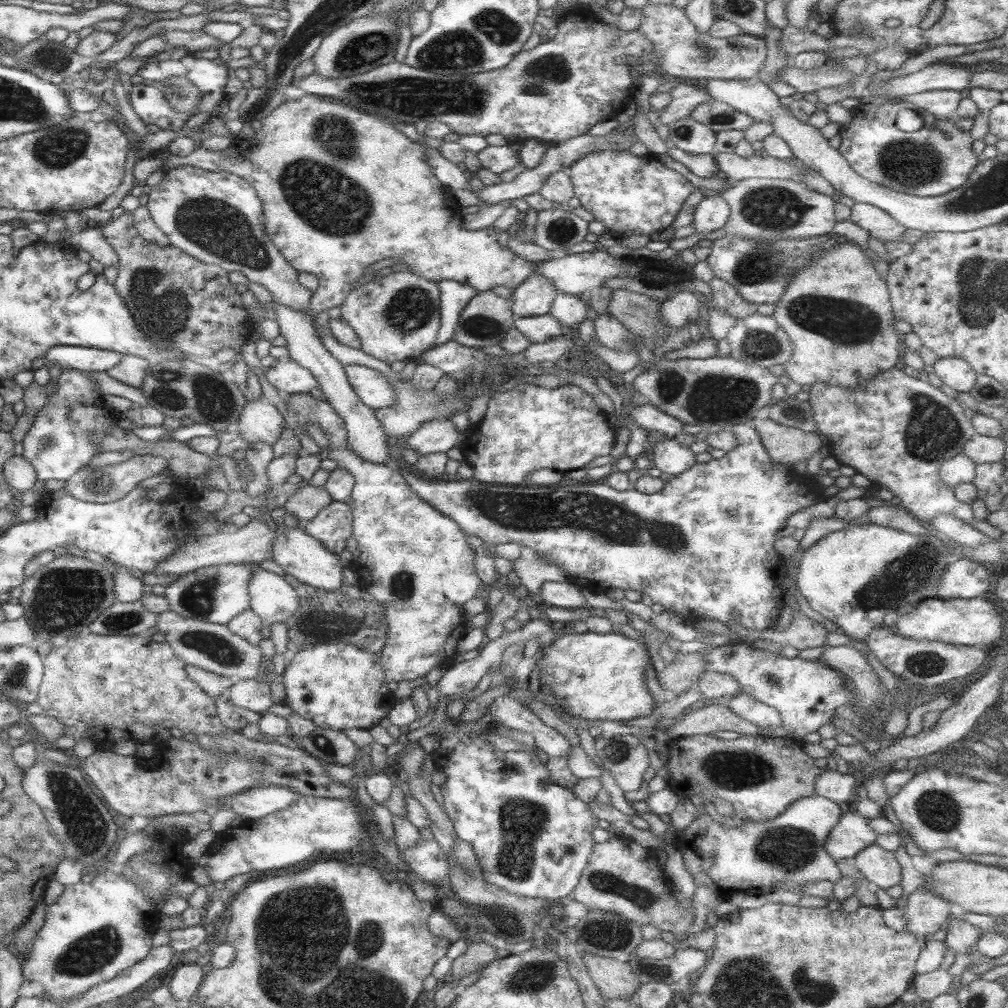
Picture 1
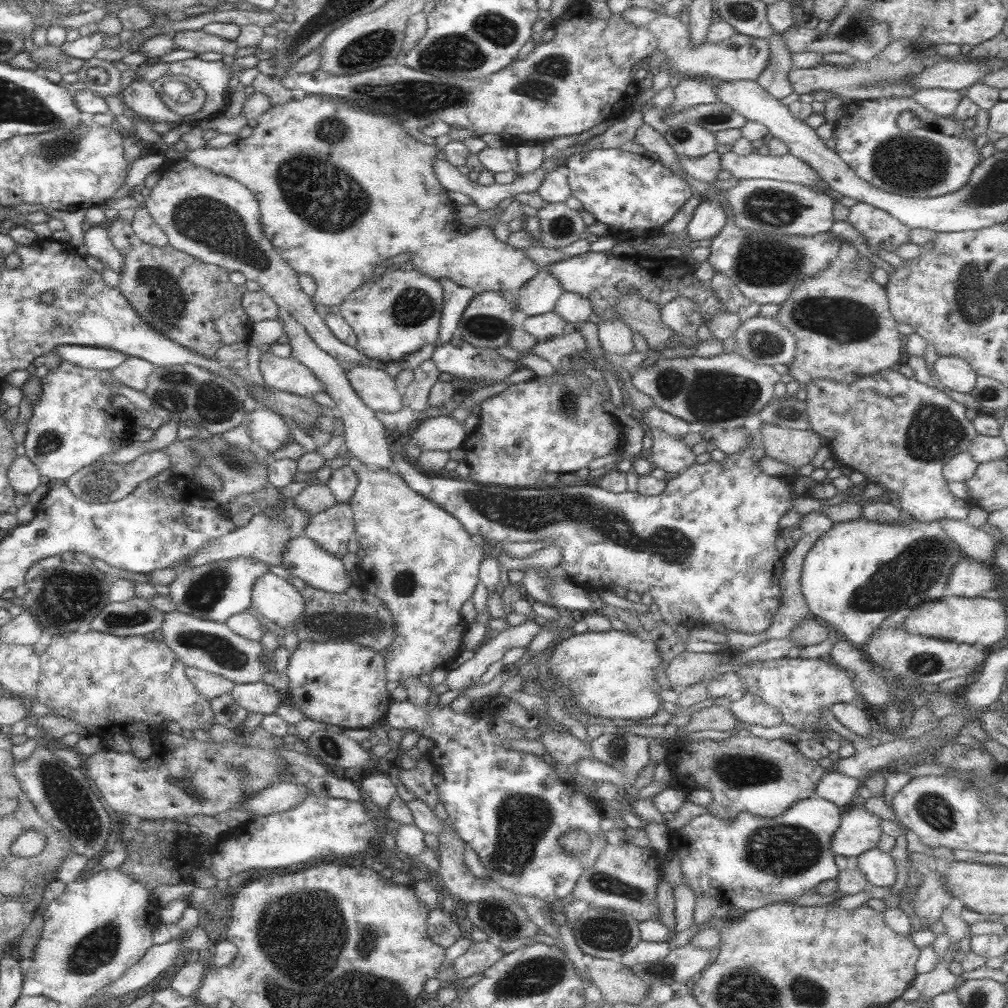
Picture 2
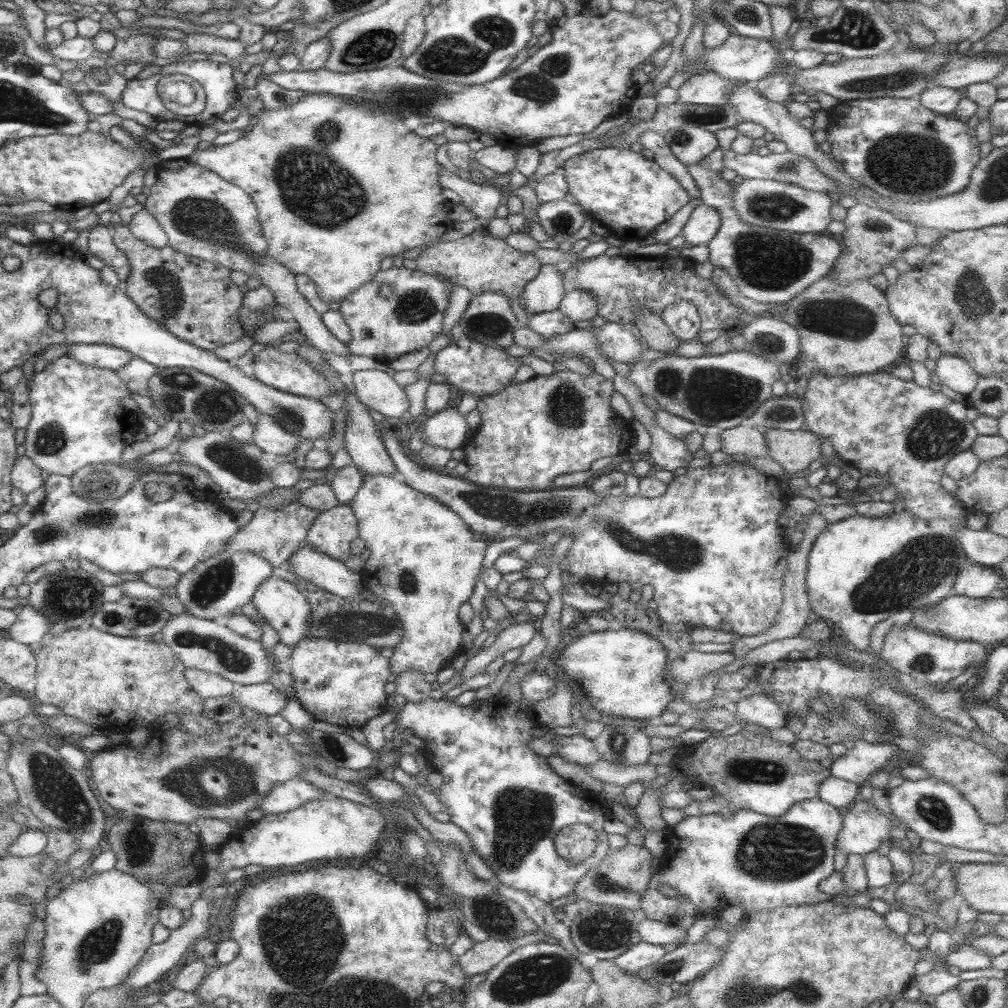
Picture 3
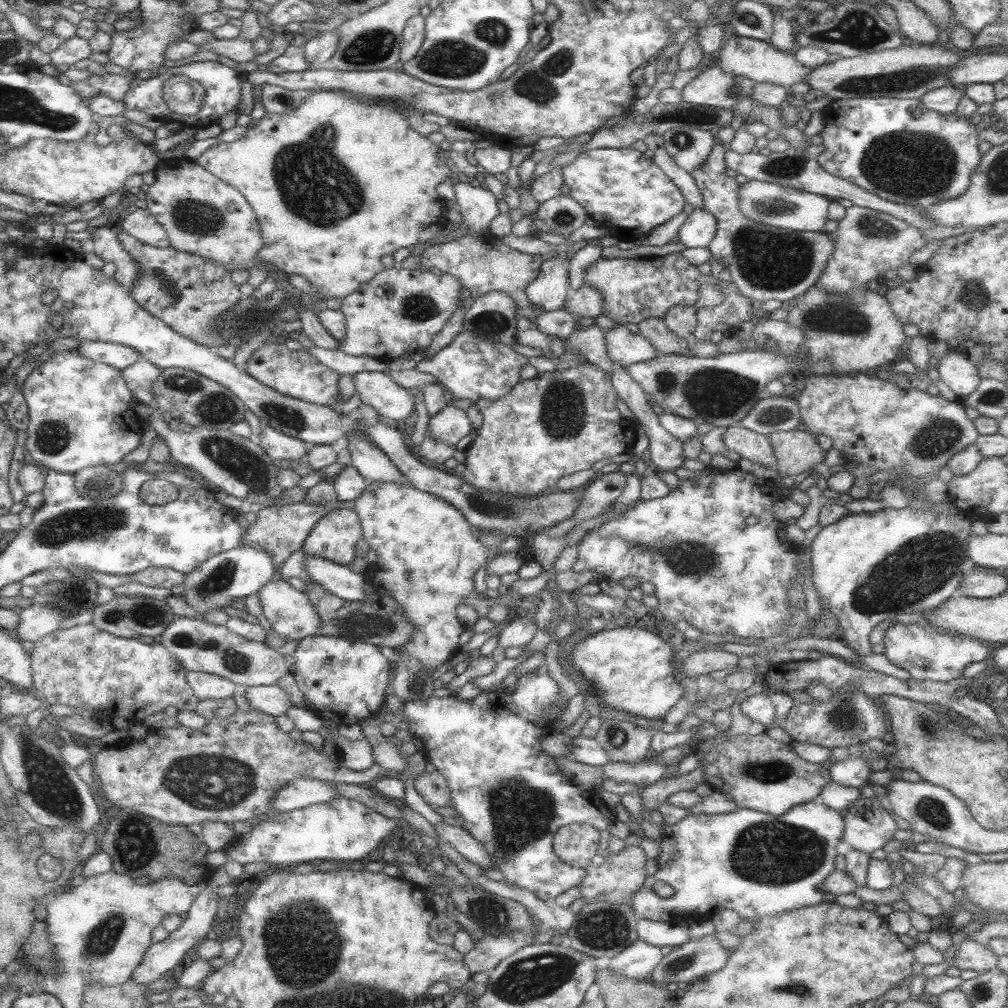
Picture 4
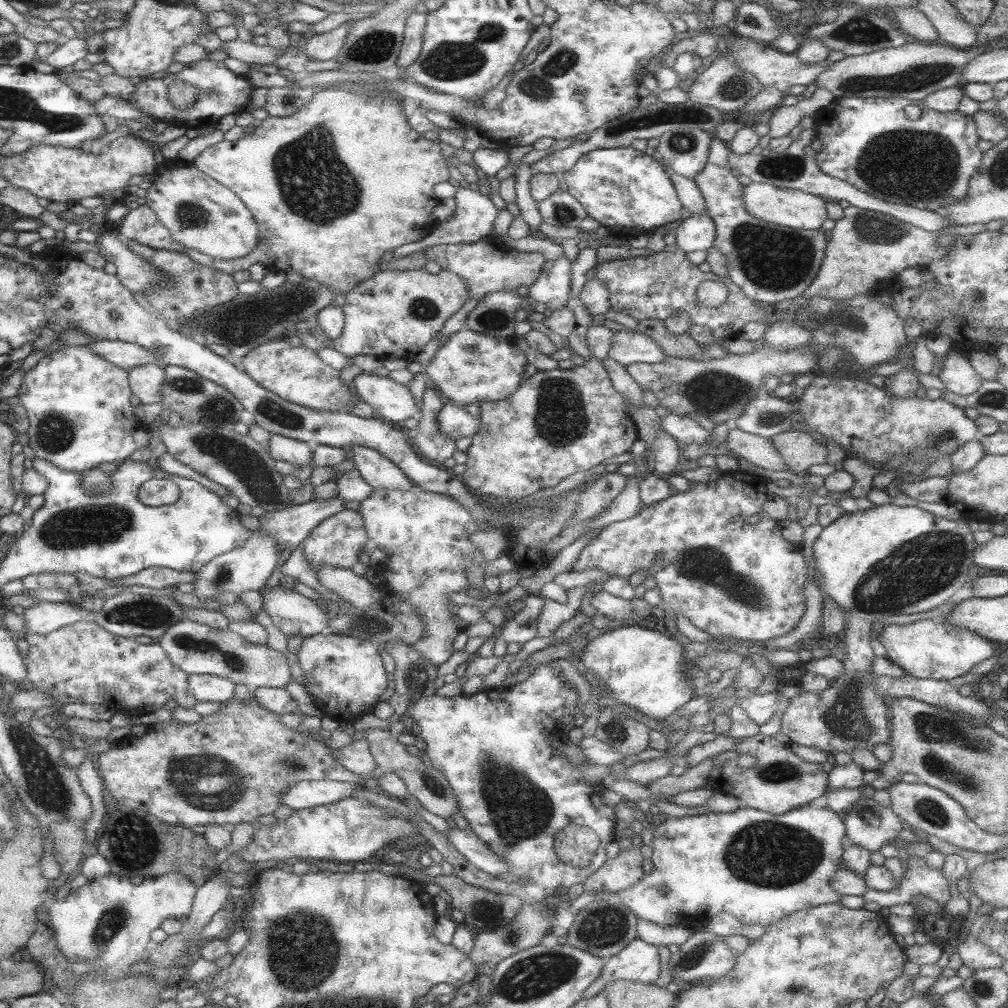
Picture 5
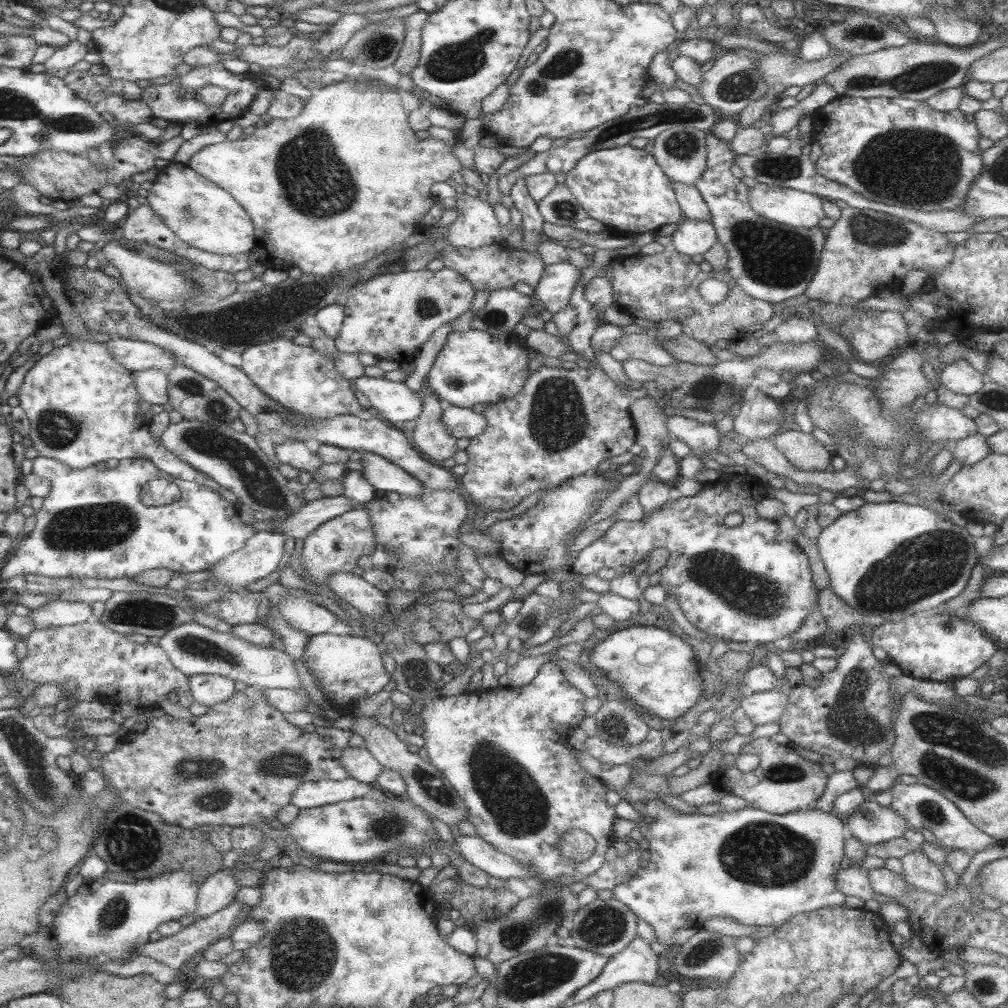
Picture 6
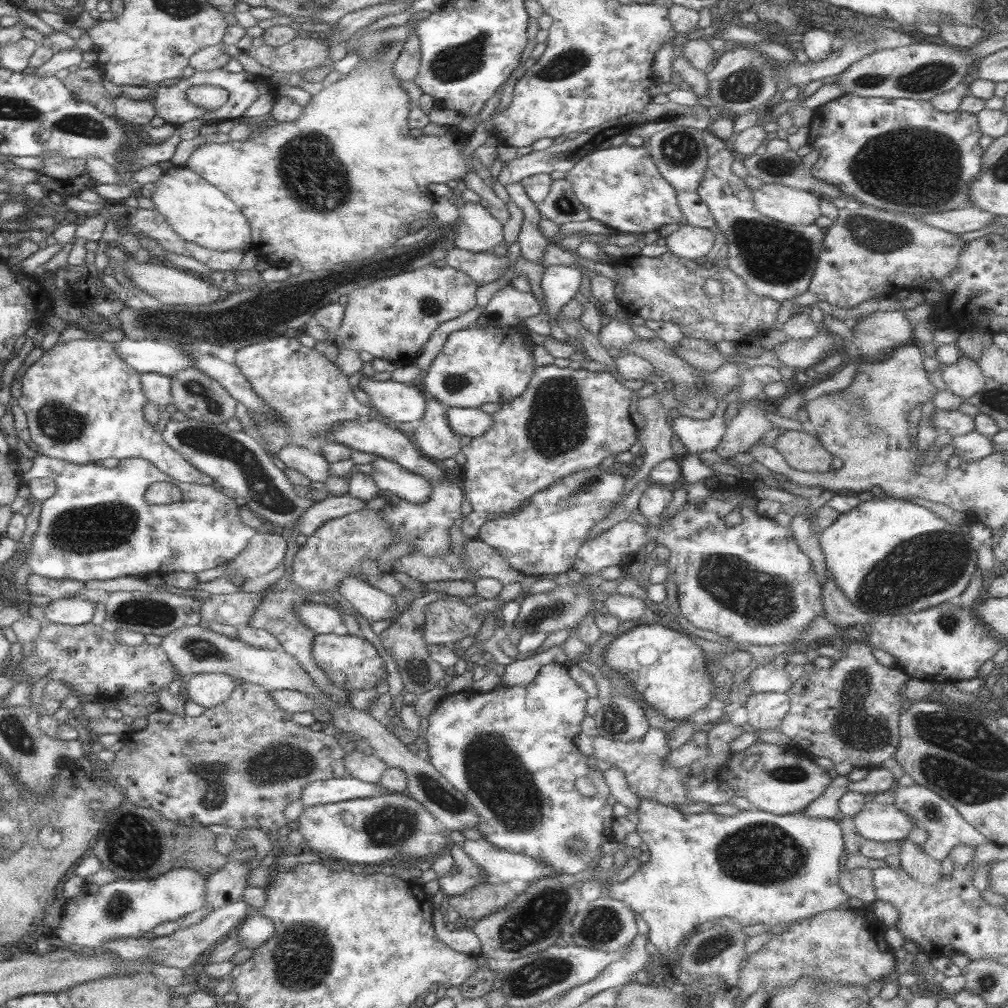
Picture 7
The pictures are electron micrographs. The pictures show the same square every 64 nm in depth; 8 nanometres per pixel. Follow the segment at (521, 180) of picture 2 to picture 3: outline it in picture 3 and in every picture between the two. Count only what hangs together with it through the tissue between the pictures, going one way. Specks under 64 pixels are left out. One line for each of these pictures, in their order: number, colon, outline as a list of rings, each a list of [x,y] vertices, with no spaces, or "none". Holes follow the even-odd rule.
3: [[[439,166],[439,186],[455,192],[461,198],[461,204],[469,208],[469,212],[475,214],[475,218],[481,218],[483,222],[489,222],[495,214],[495,208],[505,202],[505,198],[513,192],[507,192],[507,188],[495,188],[485,184],[471,184],[469,180],[461,180],[457,174],[445,170]]]

